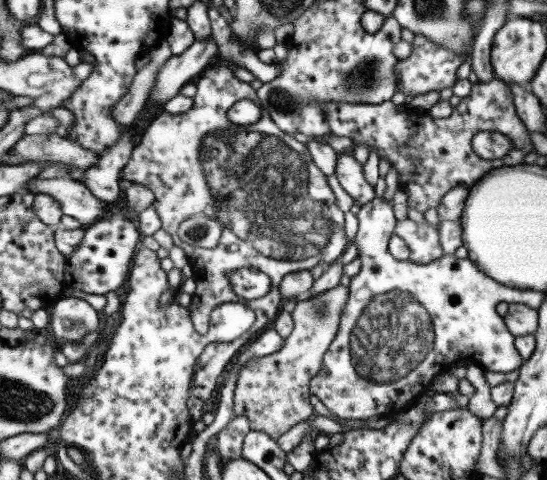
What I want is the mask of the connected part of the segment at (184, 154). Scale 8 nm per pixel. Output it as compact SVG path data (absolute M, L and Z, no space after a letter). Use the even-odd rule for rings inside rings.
M219 61L214 62L211 69L204 71L196 79L197 92L189 112L175 115L165 112L155 118L141 136L139 144L134 146L120 176L123 180L142 184L153 191L156 196L154 207L162 222L162 229L171 235L173 244L187 254L188 263L193 268L192 277L197 284L187 307L195 330L200 335L207 333L211 310L223 302L241 302L256 314L251 328L239 338L231 342L210 342L198 356L190 388L192 393L187 399L187 410L192 425L202 418L204 401L217 388L219 376L226 372L228 366L237 358L239 348L261 330L270 328L277 313L281 311L281 305L284 303L280 293L282 278L290 272L311 270L319 263L329 265L337 261L351 243L345 234L344 212L334 203L336 198L329 186L328 178L315 166L305 143L297 141L294 135L279 129L264 110L257 124L251 124L247 128L229 124L227 112L238 100L249 99L260 105L256 90L249 82L240 81L235 77L234 67L233 64ZM197 212L204 212L210 217L217 218L222 224L219 242L213 248L191 246L178 236L179 225L185 221L189 222L191 216ZM247 267L261 269L271 279L270 291L263 298L247 300L233 292L230 274Z

